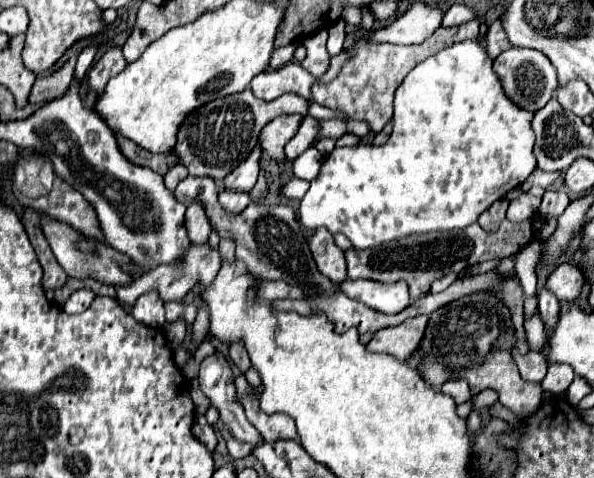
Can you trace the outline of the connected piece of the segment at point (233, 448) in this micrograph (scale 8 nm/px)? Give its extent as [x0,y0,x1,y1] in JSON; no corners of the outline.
[218,423,250,459]

